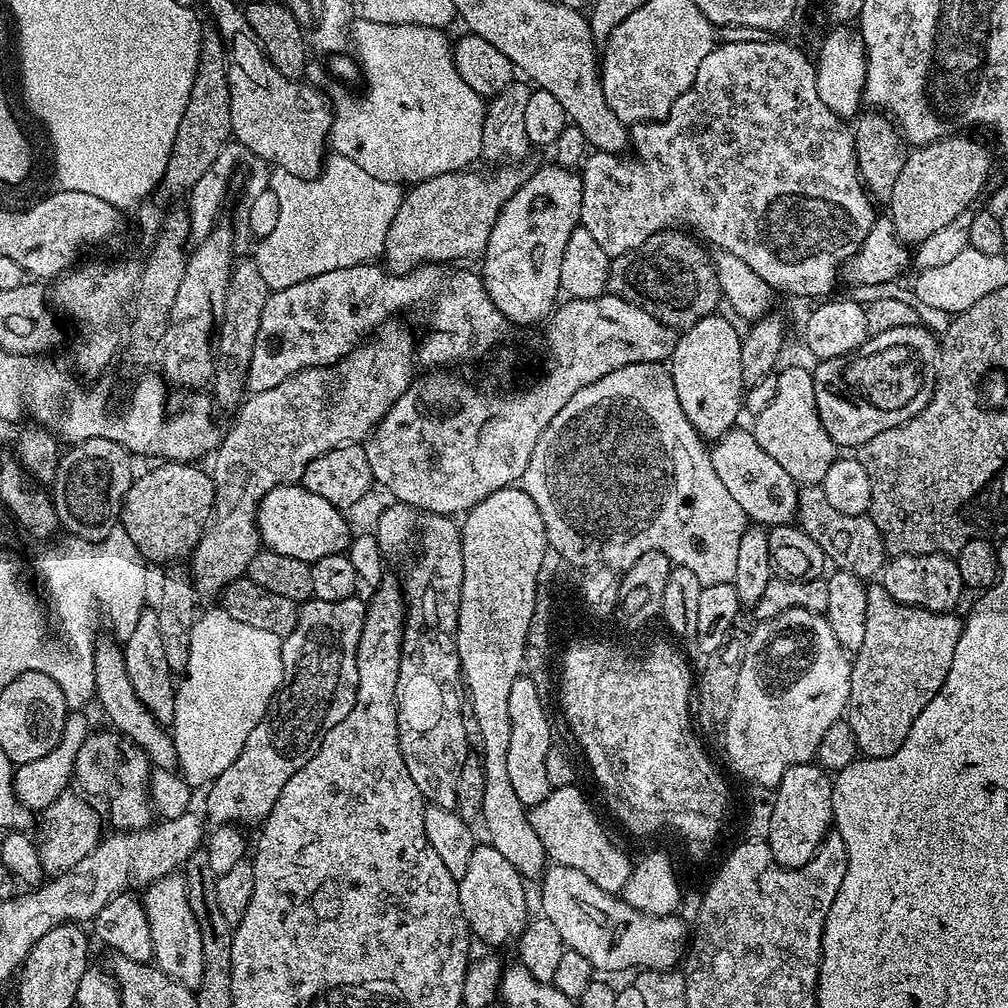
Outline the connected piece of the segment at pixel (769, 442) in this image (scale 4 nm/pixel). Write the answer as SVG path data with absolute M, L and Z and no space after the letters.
M804 368L779 369L774 398L764 410L754 416L754 435L758 446L790 474L800 486L823 485L830 466L838 459L838 445L826 434L814 402L814 382L811 371Z

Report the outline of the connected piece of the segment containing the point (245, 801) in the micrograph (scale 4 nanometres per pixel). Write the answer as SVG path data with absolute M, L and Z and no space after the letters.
M359 595L338 602L313 598L299 605L294 630L282 640L286 682L276 691L268 713L250 730L242 754L207 789L206 816L213 825L259 825L274 810L282 786L314 758L324 735L350 714L360 677L356 665L358 638L362 638L362 622L368 609L360 599Z

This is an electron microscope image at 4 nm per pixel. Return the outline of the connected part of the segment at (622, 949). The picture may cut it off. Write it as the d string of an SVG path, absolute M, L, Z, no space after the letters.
M552 864L545 867L543 876L539 877L539 884L543 919L554 922L558 934L562 934L565 949L582 954L582 958L591 962L593 969L600 971L601 968L604 972L624 972L627 968L672 970L681 963L690 932L678 915L652 916L640 912L619 895L602 890L602 886L594 886L594 882L590 882L590 878L582 874L582 870L574 870L574 866Z

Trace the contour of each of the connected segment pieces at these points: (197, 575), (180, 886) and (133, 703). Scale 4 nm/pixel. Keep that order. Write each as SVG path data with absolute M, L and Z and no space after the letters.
M400 322L380 325L374 335L349 356L327 368L307 368L286 382L278 382L271 390L249 395L235 413L232 429L223 433L219 448L211 457L210 475L216 487L214 519L205 528L198 546L190 553L190 571L201 597L216 596L224 588L247 573L250 562L261 551L260 530L257 512L264 496L283 484L303 481L306 466L314 458L347 444L367 441L376 425L392 409L394 402L413 383L412 360L414 364L414 340Z
M171 874L153 881L143 889L142 903L150 922L152 955L156 967L161 968L174 982L190 989L197 989L202 982L202 930L198 930L198 918L190 910L188 887L183 875Z
M97 639L94 654L94 676L96 678L95 699L100 700L104 712L113 729L122 736L131 740L133 744L139 745L144 752L148 753L149 761L157 768L177 767L176 746L172 742L171 731L161 724L156 716L144 705L134 686L131 685L130 676L127 673L124 661L124 649L115 639Z

